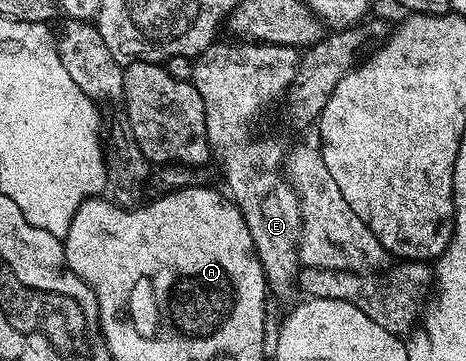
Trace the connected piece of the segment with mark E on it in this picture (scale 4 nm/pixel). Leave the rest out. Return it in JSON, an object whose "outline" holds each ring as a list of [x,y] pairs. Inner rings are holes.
{"outline":[[[263,45],[261,53],[253,52],[253,57],[229,57],[229,61],[221,61],[221,65],[213,65],[213,53],[202,53],[193,62],[194,73],[192,83],[195,91],[199,91],[199,99],[203,99],[205,118],[207,119],[207,135],[209,148],[214,158],[221,160],[221,169],[225,172],[225,185],[228,196],[234,205],[241,210],[247,223],[247,231],[251,231],[253,245],[257,249],[259,263],[265,269],[265,283],[270,294],[285,301],[298,288],[297,275],[302,268],[297,254],[301,243],[301,200],[297,192],[289,184],[283,166],[287,156],[286,146],[272,141],[269,137],[253,137],[253,120],[264,109],[280,102],[289,86],[293,84],[299,67],[285,65],[285,45]]]}

